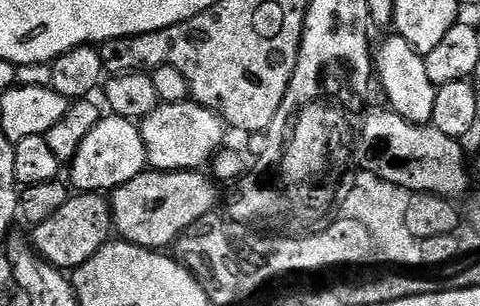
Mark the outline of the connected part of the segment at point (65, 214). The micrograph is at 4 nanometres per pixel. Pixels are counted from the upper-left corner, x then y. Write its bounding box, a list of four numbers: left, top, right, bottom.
[32,193,112,269]

